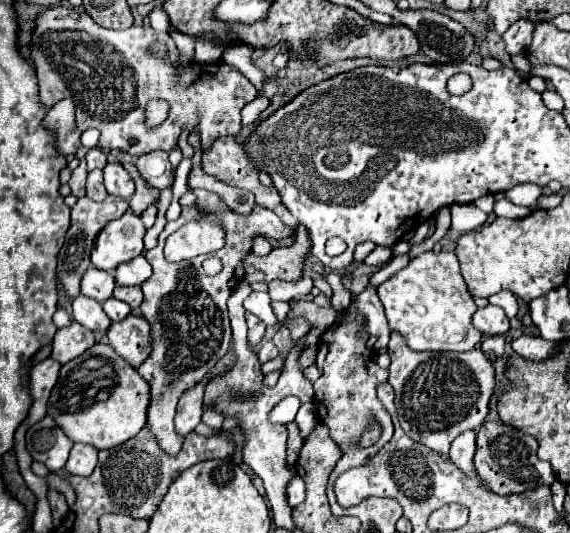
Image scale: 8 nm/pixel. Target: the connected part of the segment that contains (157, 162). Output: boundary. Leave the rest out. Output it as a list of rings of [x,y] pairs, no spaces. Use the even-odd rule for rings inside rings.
[[[156,149],[156,151],[150,151],[146,155],[140,155],[136,161],[136,167],[144,175],[144,179],[156,189],[164,189],[174,181],[166,151]]]

